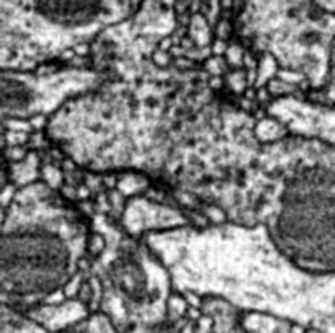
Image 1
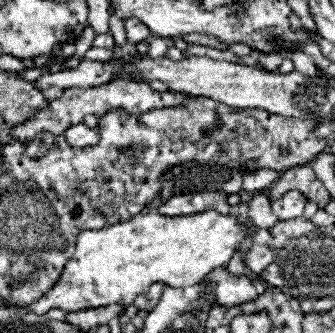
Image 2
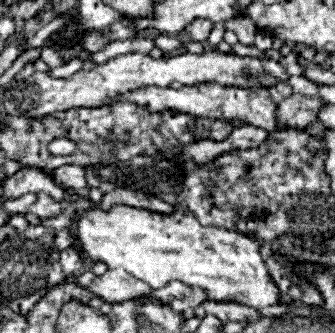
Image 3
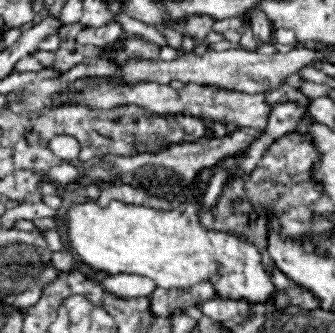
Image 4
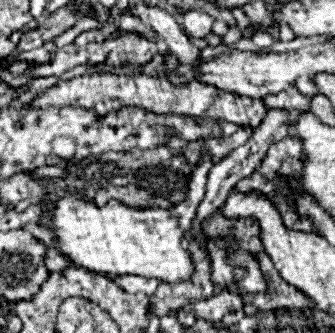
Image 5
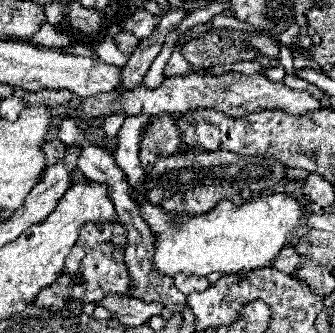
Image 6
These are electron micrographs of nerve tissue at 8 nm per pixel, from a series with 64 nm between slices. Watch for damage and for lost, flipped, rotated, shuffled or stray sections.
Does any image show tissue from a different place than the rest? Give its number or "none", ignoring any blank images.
none

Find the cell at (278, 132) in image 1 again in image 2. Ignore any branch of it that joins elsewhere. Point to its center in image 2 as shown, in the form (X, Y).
(77, 137)

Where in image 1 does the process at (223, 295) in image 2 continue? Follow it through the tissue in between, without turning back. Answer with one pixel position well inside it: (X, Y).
(57, 319)

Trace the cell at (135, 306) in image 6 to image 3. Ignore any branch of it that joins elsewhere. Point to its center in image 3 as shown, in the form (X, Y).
(227, 312)

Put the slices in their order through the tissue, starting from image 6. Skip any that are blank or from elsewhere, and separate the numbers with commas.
6, 5, 4, 3, 2, 1

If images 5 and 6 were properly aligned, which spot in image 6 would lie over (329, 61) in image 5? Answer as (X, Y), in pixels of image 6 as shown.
(5, 61)

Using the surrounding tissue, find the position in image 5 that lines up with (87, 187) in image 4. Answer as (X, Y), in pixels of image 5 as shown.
(87, 187)

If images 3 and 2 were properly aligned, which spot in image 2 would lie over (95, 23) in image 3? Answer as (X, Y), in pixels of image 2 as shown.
(239, 23)

